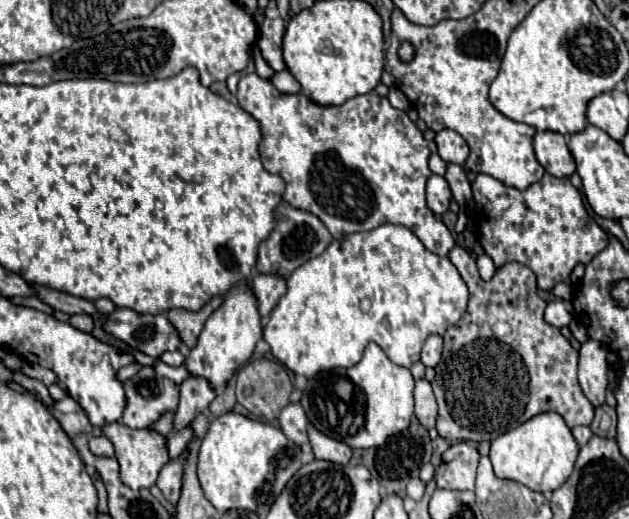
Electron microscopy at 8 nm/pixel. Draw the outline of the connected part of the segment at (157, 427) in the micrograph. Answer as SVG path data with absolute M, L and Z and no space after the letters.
M168 412L168 414L164 414L154 426L152 426L152 430L154 432L158 432L158 434L162 434L162 436L168 436L170 434L170 430L172 430L172 418L174 418L174 414L172 412Z

